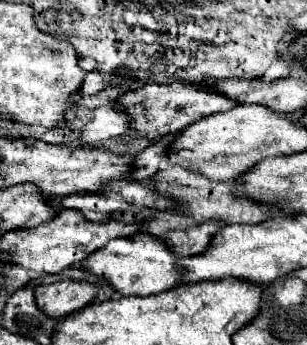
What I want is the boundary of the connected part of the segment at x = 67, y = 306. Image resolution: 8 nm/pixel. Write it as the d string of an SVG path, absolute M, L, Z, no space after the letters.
M63 279L53 285L37 285L35 299L47 315L69 315L89 305L99 293L99 285L77 279Z

